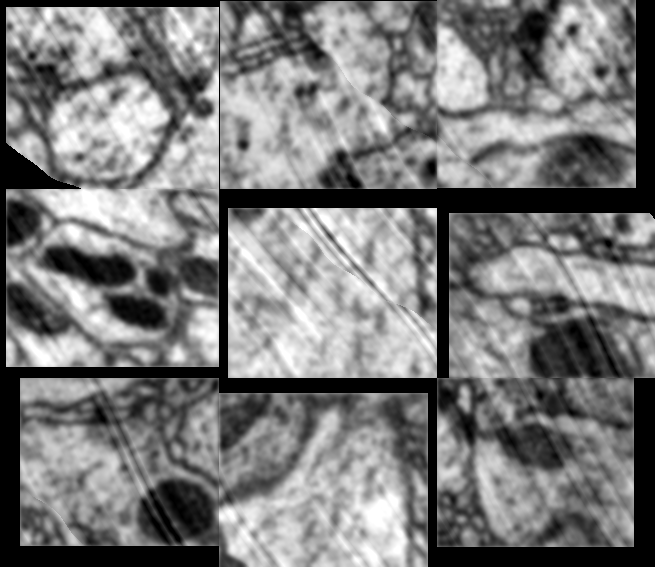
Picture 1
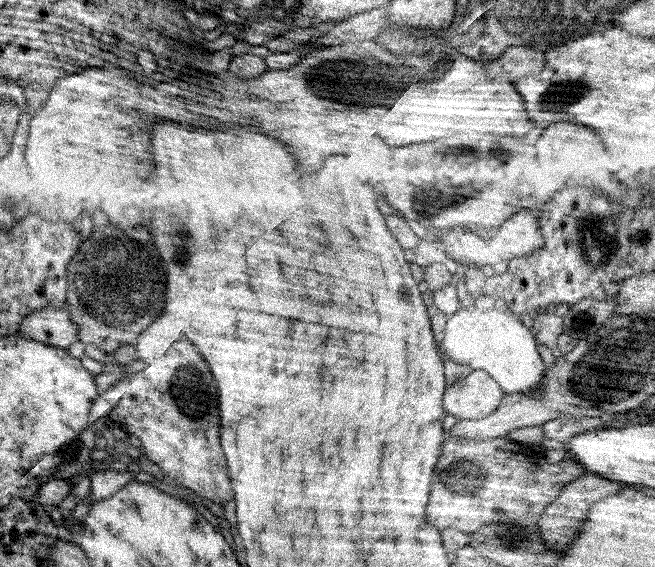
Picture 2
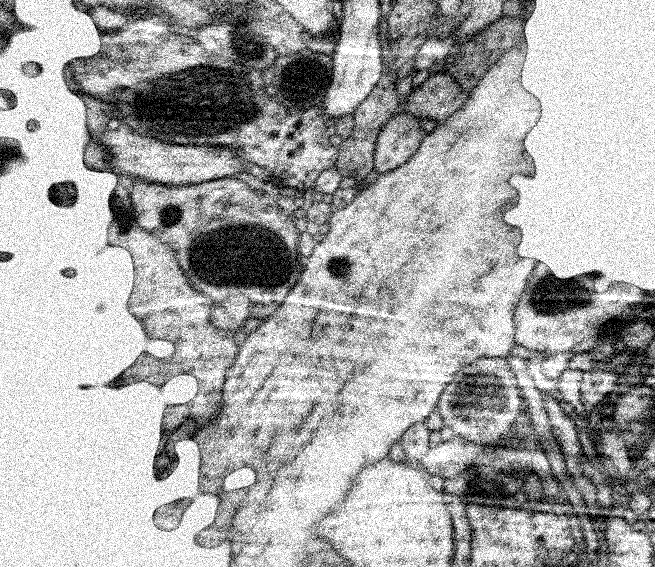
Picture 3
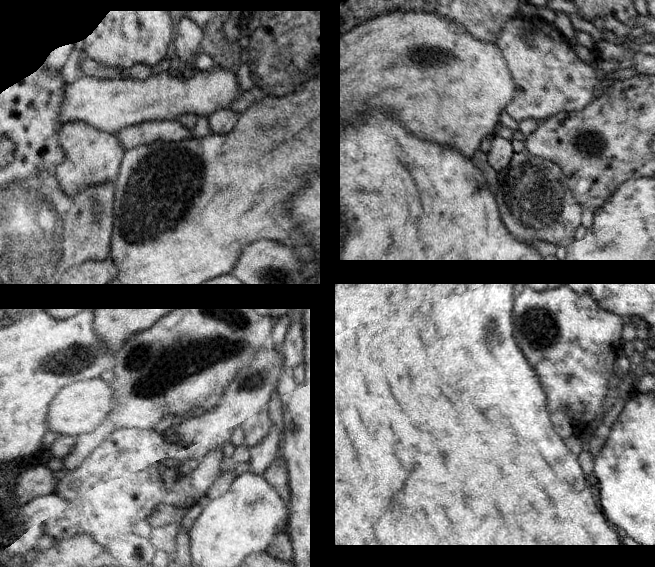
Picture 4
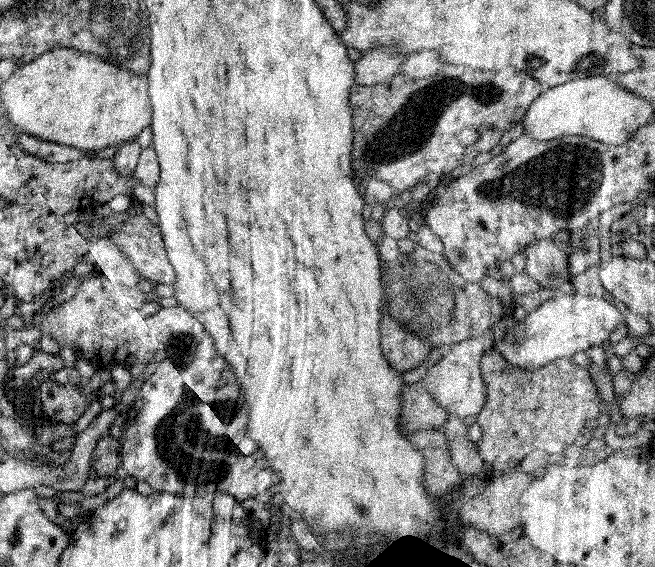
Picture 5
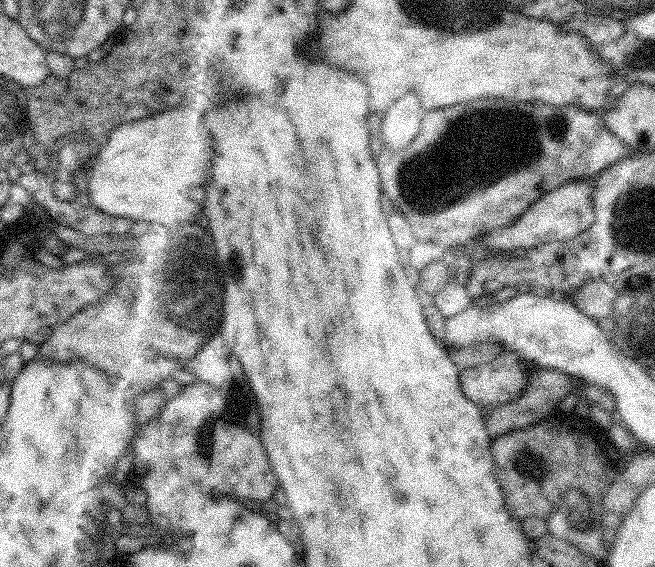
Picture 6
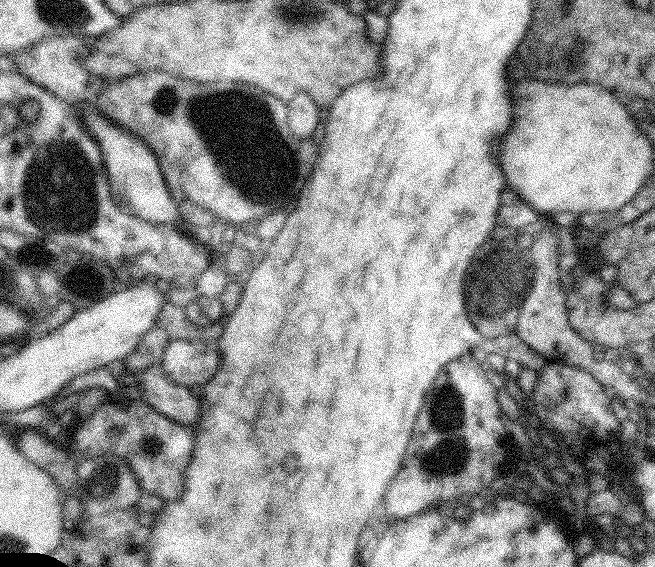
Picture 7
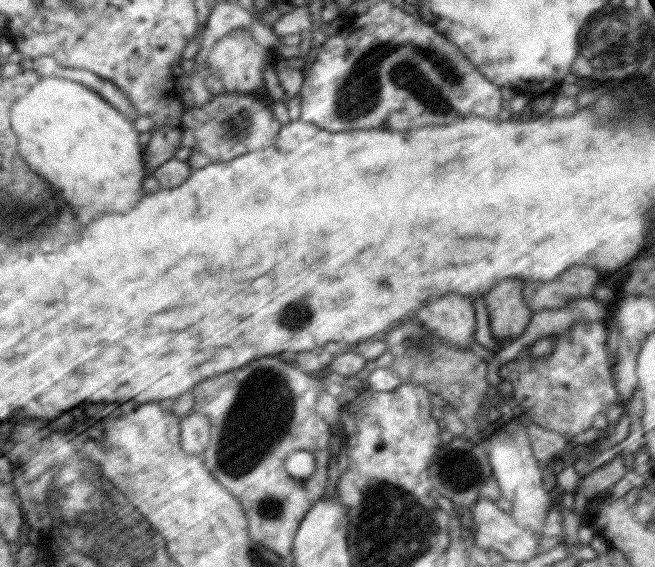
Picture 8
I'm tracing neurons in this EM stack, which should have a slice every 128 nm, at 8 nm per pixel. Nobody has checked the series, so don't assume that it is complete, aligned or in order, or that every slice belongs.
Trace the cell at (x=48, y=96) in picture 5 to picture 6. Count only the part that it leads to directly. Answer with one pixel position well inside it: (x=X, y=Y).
(x=151, y=167)

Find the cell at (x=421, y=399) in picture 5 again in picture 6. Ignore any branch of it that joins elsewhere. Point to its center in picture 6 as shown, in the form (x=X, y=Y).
(x=546, y=389)

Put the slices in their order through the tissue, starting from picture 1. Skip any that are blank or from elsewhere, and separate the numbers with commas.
1, 4, 2, 6, 7, 3, 8, 5

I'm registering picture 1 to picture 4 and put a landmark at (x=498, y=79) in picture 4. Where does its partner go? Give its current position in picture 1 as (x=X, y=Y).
(x=465, y=451)

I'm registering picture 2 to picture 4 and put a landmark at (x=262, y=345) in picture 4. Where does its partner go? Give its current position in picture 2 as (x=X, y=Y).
(x=419, y=214)

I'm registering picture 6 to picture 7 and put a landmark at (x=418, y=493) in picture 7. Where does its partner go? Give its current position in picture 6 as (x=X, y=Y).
(x=245, y=484)

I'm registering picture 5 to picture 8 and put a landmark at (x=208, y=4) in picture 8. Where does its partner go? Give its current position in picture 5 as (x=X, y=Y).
(x=41, y=311)

